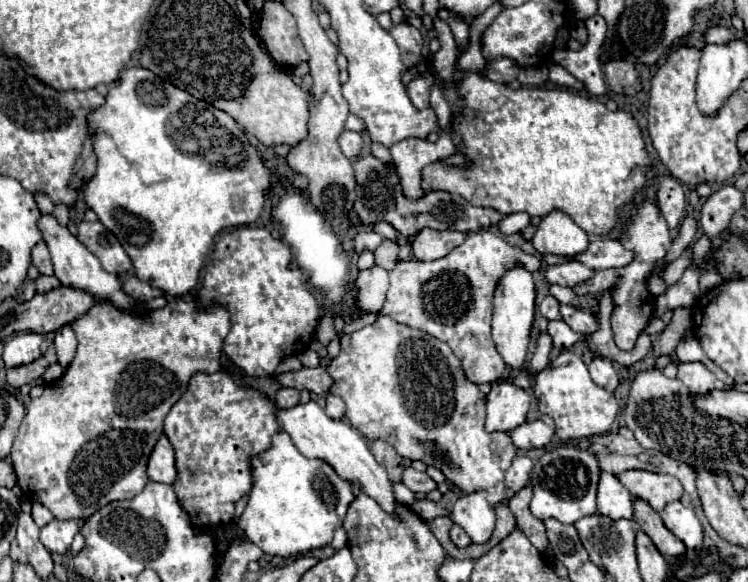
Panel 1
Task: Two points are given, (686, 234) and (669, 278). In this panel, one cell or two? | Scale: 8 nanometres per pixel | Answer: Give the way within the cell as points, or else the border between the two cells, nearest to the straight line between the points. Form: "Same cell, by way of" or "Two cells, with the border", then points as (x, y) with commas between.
Two cells, with the border (668, 262), (675, 261), (682, 254), (682, 251), (688, 246)

